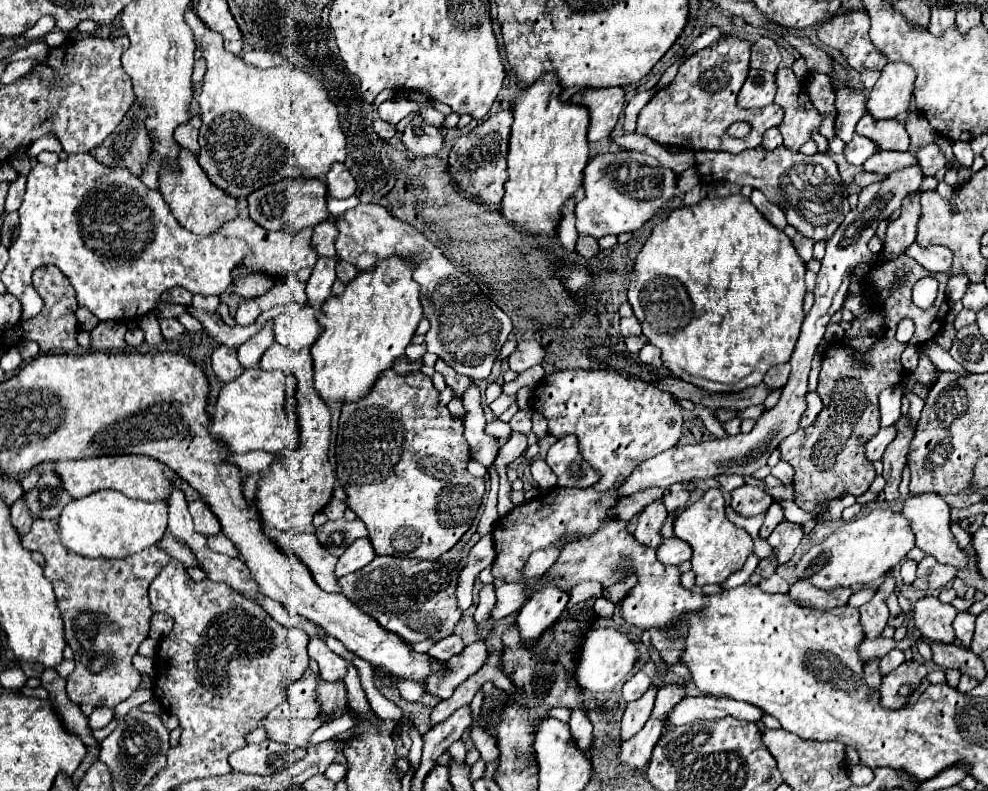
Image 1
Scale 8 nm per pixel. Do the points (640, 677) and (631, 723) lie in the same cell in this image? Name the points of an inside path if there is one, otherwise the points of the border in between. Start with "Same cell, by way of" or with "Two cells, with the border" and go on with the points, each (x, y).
Two cells, with the border (626, 703), (638, 701), (638, 699), (641, 699), (644, 696), (644, 693), (647, 693), (648, 689), (652, 686)

